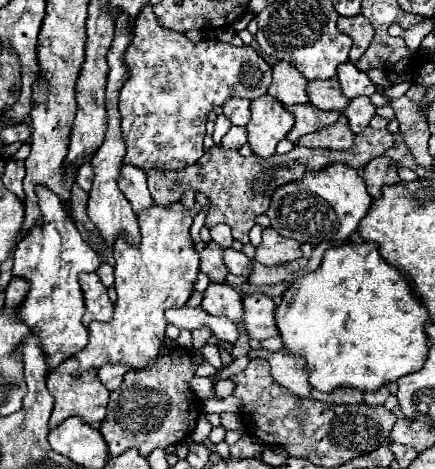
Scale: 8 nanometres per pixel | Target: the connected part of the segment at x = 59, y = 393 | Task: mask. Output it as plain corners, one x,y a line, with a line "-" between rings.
68,358
60,366
56,366
54,370
48,372
46,384
48,384
50,394
54,396
54,410
52,410
52,416
50,416
50,430
58,428
70,416
80,416
80,420
86,420
90,426
104,420
110,392
98,380
96,370
78,372
78,362
74,358

